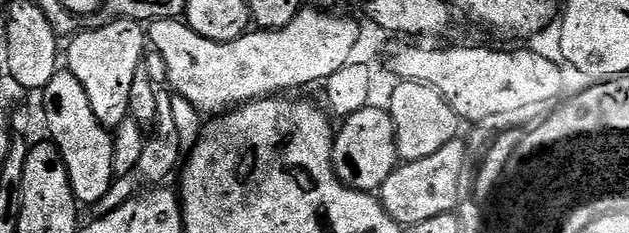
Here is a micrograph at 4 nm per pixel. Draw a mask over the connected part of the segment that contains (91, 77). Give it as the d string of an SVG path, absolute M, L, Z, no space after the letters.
M117 18L105 27L74 34L68 42L69 51L64 51L63 58L65 62L69 61L69 73L83 84L83 92L87 92L87 100L91 100L91 112L95 112L106 130L116 131L131 114L129 105L133 102L133 85L147 51L146 27L130 18Z

